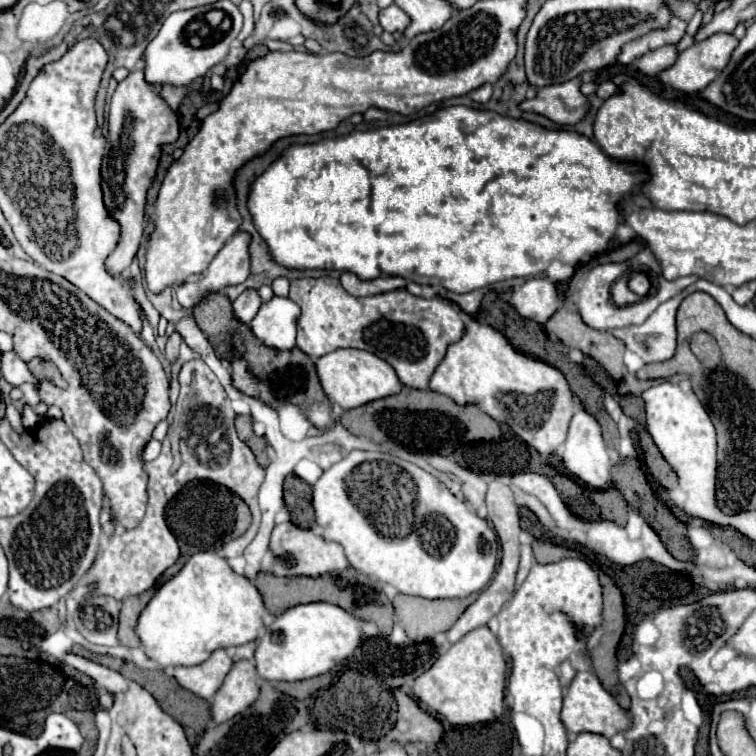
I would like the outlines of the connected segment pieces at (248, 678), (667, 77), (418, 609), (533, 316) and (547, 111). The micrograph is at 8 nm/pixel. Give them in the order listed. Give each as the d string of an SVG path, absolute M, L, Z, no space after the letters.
M240 660L224 678L222 688L212 702L212 720L216 724L234 718L244 712L260 694L255 660Z
M712 34L712 38L706 38L704 42L696 42L692 48L680 52L680 58L676 64L664 72L658 74L658 78L680 92L702 92L710 82L714 82L724 66L728 66L728 58L732 58L732 50L736 50L738 40L734 34Z
M398 594L394 598L394 610L400 626L412 640L428 640L438 632L446 632L454 626L456 618L476 600L478 594L468 598L446 598L428 600Z
M530 278L522 284L520 290L512 292L510 304L522 318L544 324L560 308L558 282L552 282L550 278Z
M580 80L544 86L532 100L518 104L520 110L530 110L550 118L556 124L576 124L588 112L588 102L580 92Z

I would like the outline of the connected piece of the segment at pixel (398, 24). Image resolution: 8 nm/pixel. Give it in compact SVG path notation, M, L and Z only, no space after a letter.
M396 4L380 10L380 24L386 32L404 32L408 28L408 14L404 14L404 10L400 10Z

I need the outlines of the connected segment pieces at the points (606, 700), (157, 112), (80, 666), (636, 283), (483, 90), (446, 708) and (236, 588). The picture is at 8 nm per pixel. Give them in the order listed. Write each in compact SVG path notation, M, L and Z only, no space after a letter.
M578 672L572 680L570 688L564 696L564 708L562 708L562 722L570 734L580 732L594 732L602 734L606 738L612 738L620 730L628 730L632 726L628 712L620 708L620 704L614 700L614 696L602 686L598 676L594 672Z
M144 70L130 72L118 88L110 102L110 144L102 160L102 190L108 212L122 226L122 240L116 250L108 256L106 268L110 274L122 274L128 270L132 258L138 252L142 234L144 234L144 210L146 210L146 192L156 176L158 162L162 156L162 146L178 140L178 116L160 96L158 86L144 82Z
M66 652L62 656L62 662L72 666L72 668L76 668L82 674L88 674L92 680L96 680L96 684L100 684L102 688L110 690L112 694L124 692L128 688L128 680L120 672L110 670L110 668L106 668L102 664L96 664L96 662L88 660L88 658L84 658L84 656L76 656L72 652Z
M638 272L638 274L634 274L634 276L630 278L628 288L630 288L632 292L636 292L638 296L644 296L644 294L648 294L648 292L650 292L652 282L650 282L648 274L640 274L640 272Z
M484 84L484 86L480 86L478 90L472 90L470 94L468 94L474 102L488 102L490 100L490 96L492 96L492 84Z
M480 626L462 636L452 648L442 654L430 670L416 678L414 698L428 710L446 718L454 726L490 722L502 716L504 688L508 678L508 664L496 634L488 626Z
M211 550L194 554L172 580L158 588L154 598L144 608L144 614L140 614L136 632L148 658L158 662L162 668L202 664L210 658L214 650L226 650L226 654L232 658L234 648L256 640L260 628L264 626L262 618L268 610L264 606L264 600L260 598L260 590L256 590L254 586L256 578L248 580L244 574L246 562L226 562L222 556Z

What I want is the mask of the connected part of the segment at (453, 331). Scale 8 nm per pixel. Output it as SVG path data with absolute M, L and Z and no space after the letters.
M300 278L292 280L290 284L290 298L298 302L302 308L302 314L298 318L298 338L296 346L306 352L310 358L320 358L332 350L338 348L360 348L376 354L378 358L386 360L398 374L400 382L410 388L426 390L430 376L438 362L444 358L448 344L460 340L462 330L464 330L464 314L450 304L448 300L442 298L420 298L410 294L408 290L394 290L394 292L384 292L368 298L354 298L350 296L342 284L334 278Z

